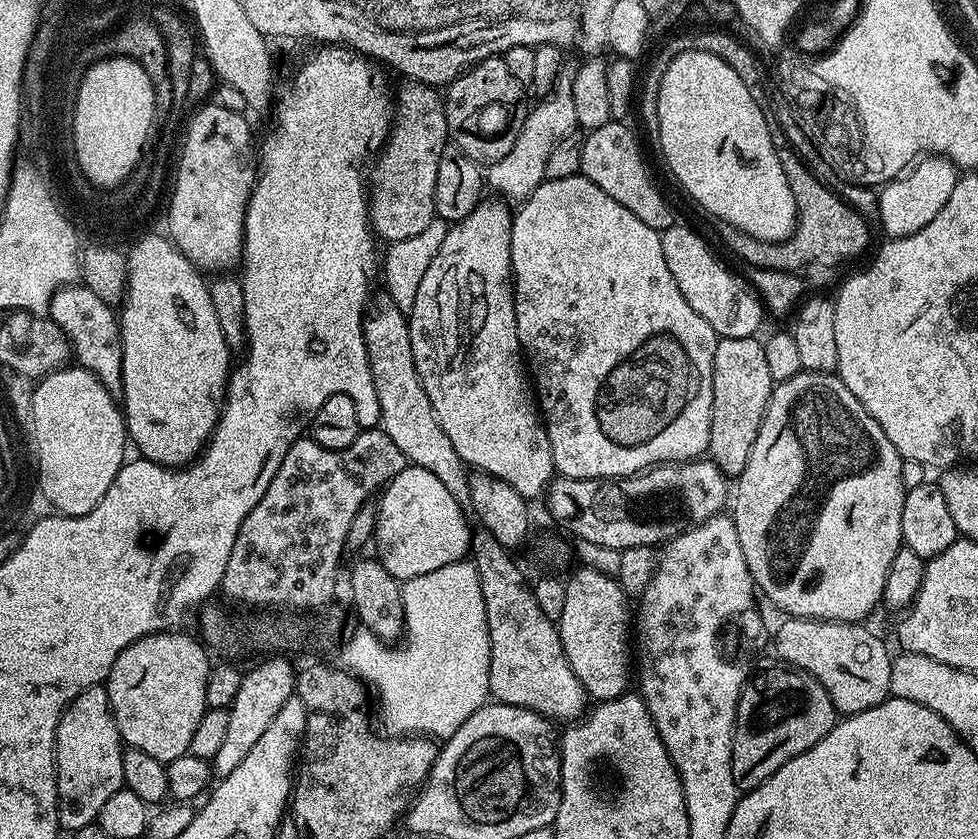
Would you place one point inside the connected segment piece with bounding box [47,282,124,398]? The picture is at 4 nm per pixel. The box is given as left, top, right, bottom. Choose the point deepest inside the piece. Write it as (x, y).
(92, 328)

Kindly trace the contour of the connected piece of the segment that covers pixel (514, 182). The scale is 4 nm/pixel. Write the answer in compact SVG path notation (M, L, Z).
M565 70L561 72L556 87L543 97L544 100L536 109L529 111L524 117L524 124L520 127L518 138L514 146L510 146L510 154L498 163L491 165L486 172L486 184L493 193L499 194L505 201L523 202L539 184L545 181L546 162L550 158L550 150L566 138L566 134L577 131L576 115L574 114L574 98L572 97L573 73Z

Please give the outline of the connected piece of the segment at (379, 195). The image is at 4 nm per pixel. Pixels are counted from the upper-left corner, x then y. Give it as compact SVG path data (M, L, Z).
M408 82L401 90L394 104L394 119L388 138L379 153L380 161L370 168L370 195L368 197L368 219L372 231L381 241L391 242L410 238L426 230L430 222L437 219L434 206L434 182L438 182L438 158L442 150L449 147L448 123L444 113L444 102L441 93L435 87L419 82Z

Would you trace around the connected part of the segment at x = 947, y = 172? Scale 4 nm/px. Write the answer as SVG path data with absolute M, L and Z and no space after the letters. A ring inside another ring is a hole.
M928 154L917 159L915 164L896 179L887 181L878 192L880 197L879 227L884 228L885 237L909 236L922 230L922 226L934 222L938 210L942 210L942 206L950 202L950 194L954 194L957 179L958 169L948 157Z

